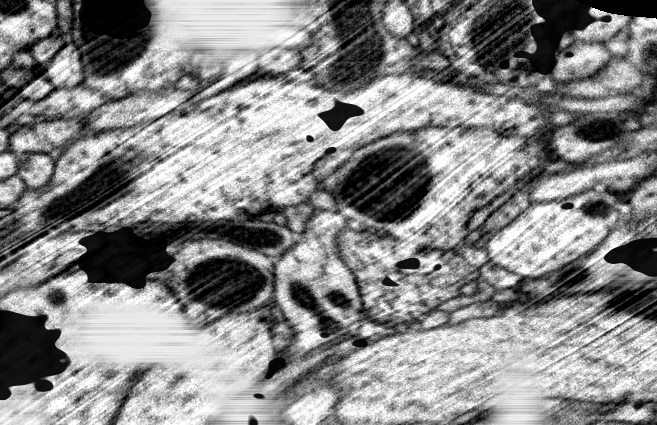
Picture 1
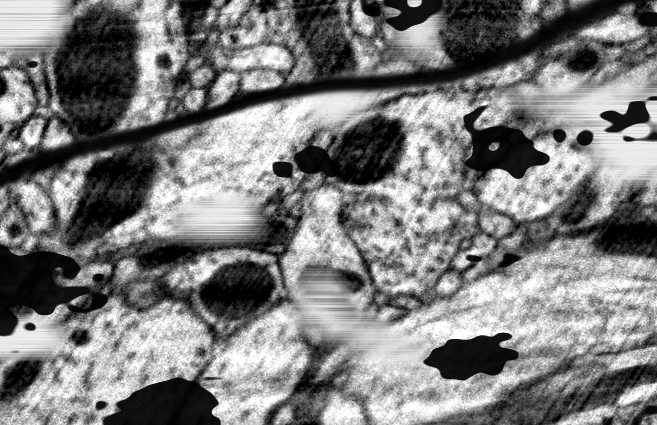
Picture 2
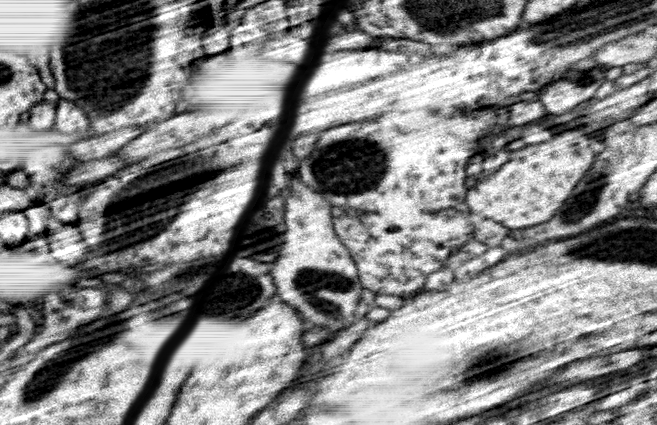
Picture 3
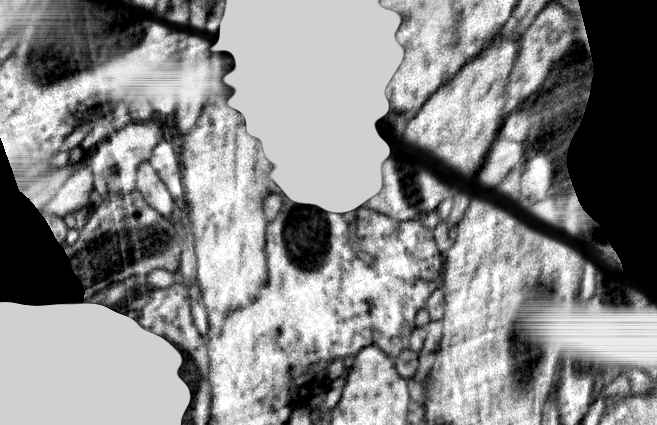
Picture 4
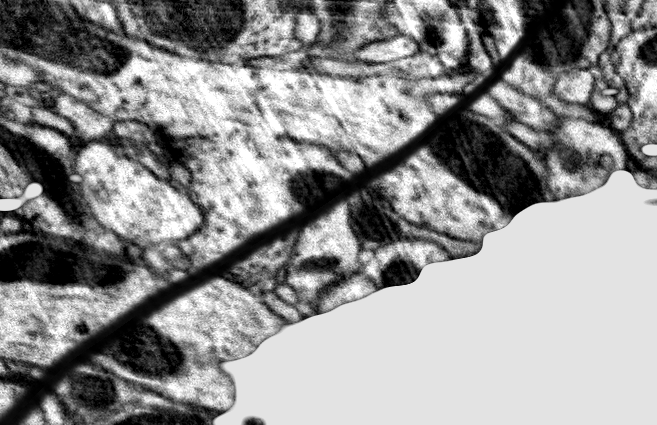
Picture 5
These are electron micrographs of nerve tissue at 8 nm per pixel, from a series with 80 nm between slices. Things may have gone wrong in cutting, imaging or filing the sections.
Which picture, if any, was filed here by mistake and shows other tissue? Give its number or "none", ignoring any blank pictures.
none

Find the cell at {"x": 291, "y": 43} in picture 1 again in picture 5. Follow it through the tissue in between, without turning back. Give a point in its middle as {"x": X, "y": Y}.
{"x": 398, "y": 48}

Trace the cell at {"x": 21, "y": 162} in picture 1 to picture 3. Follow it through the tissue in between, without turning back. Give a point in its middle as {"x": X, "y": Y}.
{"x": 66, "y": 245}

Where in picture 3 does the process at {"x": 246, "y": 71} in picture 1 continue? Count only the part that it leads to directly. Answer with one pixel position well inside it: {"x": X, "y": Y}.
{"x": 267, "y": 22}

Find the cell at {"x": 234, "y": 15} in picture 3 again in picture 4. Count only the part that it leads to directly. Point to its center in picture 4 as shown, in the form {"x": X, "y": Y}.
{"x": 75, "y": 194}

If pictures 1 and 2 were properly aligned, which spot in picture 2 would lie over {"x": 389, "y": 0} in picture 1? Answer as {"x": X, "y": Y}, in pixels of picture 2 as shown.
{"x": 351, "y": 9}

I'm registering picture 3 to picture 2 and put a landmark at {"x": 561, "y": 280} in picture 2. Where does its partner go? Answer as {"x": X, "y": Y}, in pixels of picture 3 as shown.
{"x": 554, "y": 285}

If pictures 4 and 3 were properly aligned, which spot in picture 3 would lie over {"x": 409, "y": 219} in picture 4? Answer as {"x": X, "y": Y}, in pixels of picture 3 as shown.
{"x": 355, "y": 272}

